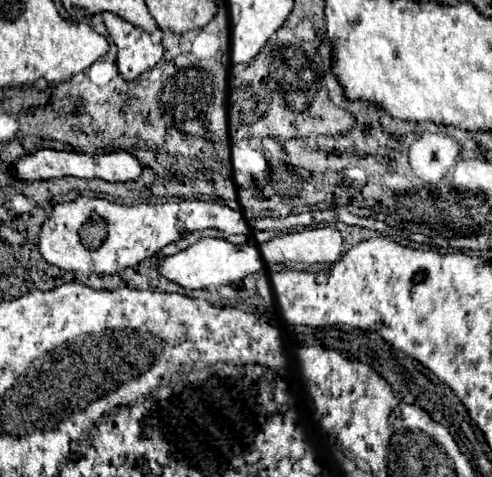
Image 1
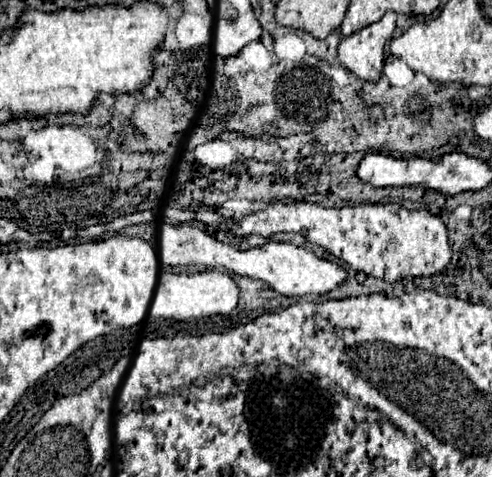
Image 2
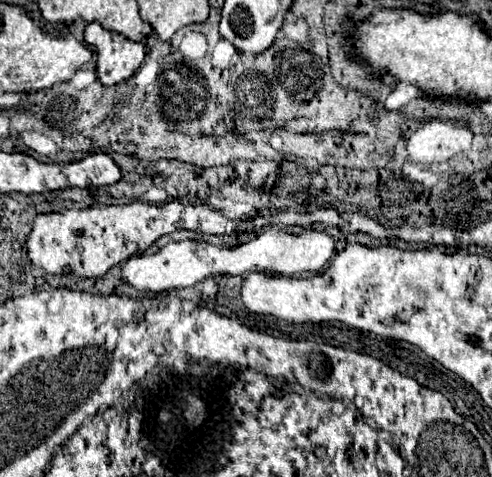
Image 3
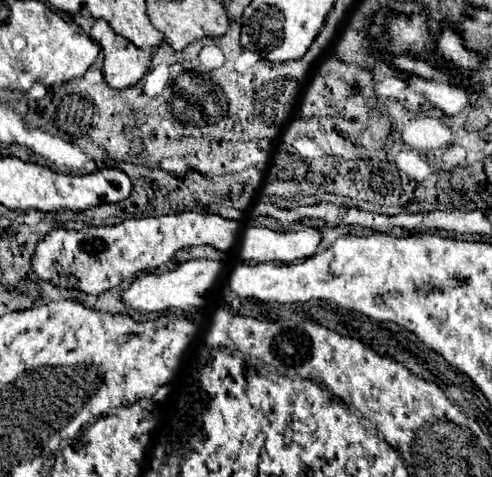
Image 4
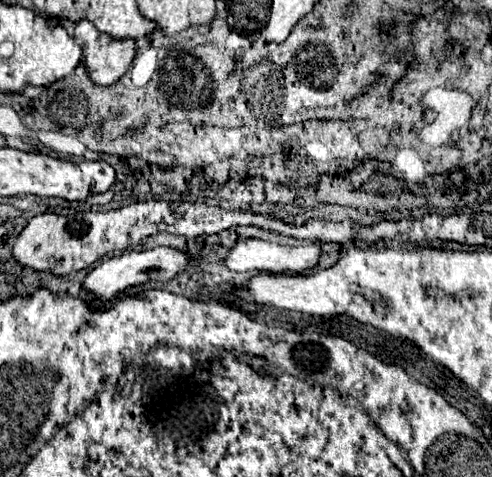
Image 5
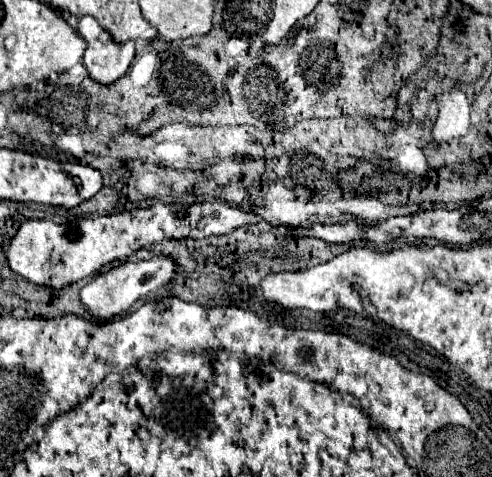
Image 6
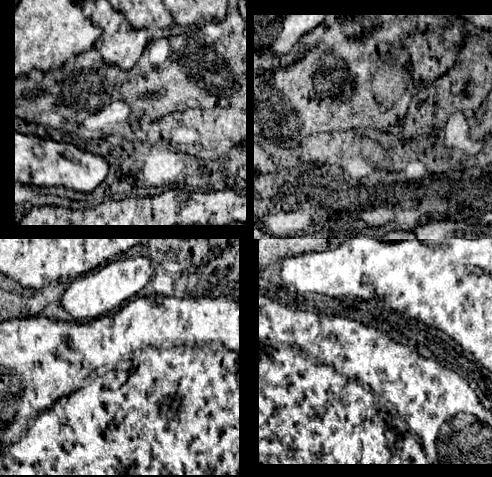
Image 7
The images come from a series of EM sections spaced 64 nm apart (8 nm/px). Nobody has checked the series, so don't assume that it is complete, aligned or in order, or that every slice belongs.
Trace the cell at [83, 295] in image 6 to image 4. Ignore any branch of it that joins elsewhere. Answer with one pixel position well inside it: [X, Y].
[198, 285]

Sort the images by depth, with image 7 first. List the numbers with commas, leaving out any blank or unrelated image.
7, 6, 5, 4, 3, 2, 1

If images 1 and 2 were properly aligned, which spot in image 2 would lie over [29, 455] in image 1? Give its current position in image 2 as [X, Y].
[456, 463]

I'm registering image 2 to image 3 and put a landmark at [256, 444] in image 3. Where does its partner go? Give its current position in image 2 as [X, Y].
[231, 437]

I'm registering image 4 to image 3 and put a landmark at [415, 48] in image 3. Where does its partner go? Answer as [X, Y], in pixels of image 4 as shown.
[396, 39]

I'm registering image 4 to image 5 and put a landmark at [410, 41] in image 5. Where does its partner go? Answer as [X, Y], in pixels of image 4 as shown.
[393, 35]

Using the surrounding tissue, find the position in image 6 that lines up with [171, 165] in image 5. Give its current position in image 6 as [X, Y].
[171, 167]

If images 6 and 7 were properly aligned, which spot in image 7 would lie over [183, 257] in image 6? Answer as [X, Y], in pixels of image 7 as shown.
[175, 254]

